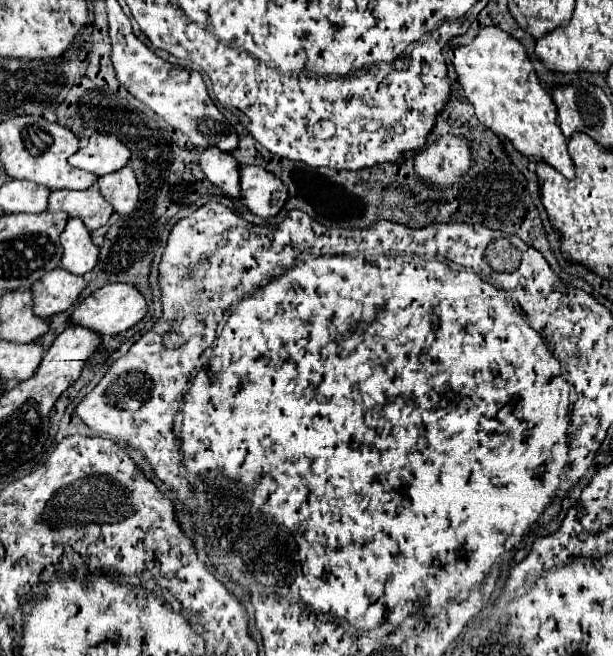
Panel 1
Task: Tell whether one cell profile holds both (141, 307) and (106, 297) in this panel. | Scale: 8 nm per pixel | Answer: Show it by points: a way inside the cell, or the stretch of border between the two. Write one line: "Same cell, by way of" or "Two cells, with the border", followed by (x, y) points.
Same cell, by way of (109, 298)

